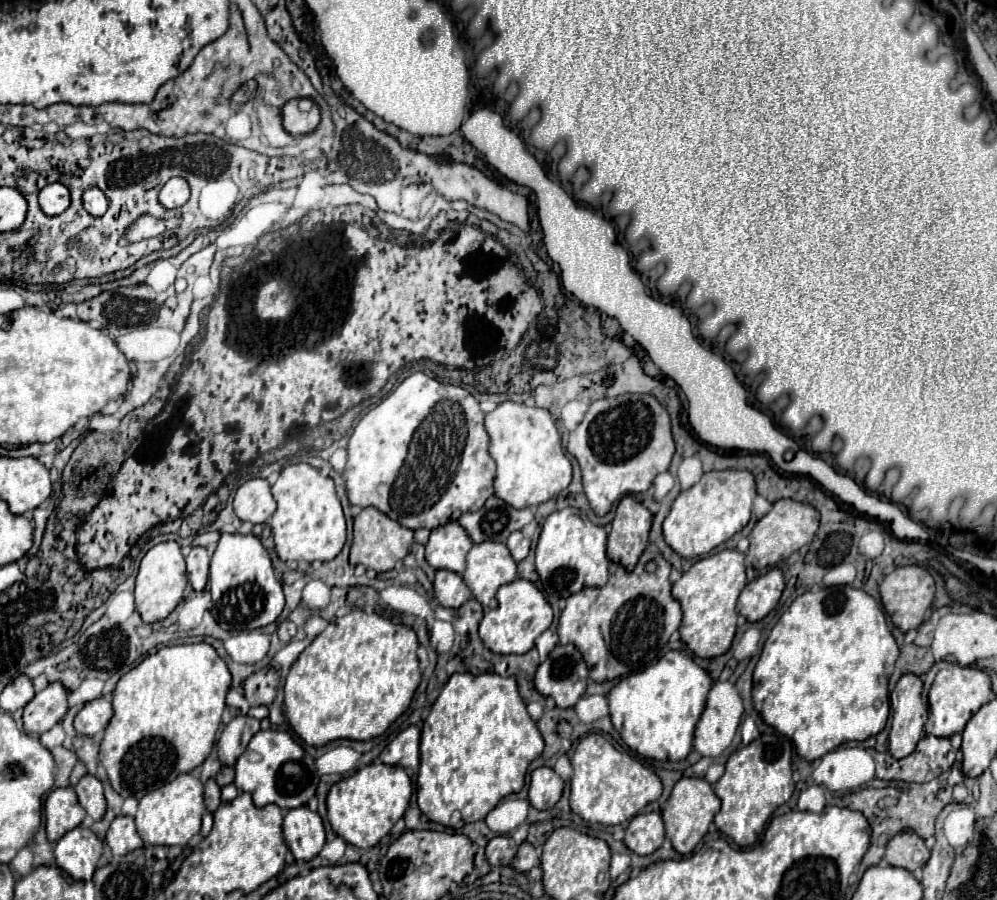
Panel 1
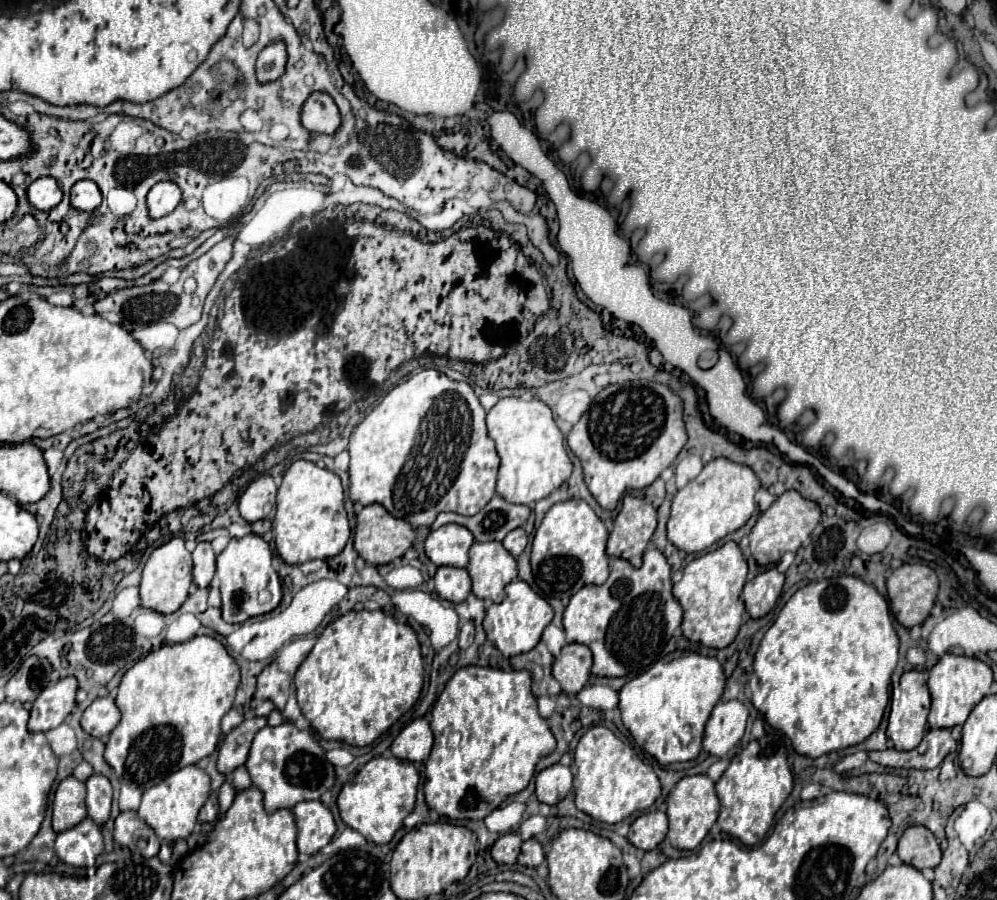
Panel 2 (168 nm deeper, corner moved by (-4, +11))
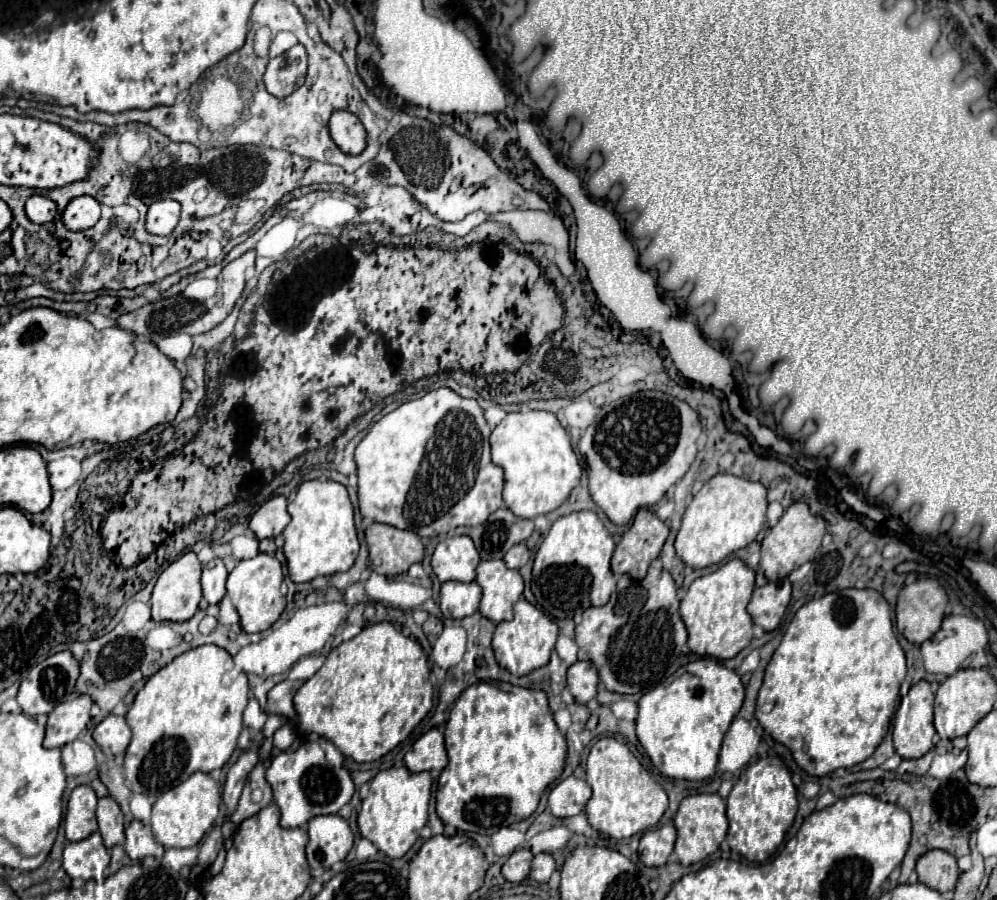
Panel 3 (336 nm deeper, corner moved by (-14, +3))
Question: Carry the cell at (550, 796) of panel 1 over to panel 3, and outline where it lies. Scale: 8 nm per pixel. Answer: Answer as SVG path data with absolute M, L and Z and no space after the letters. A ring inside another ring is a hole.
M570 775L552 787L548 795L548 809L554 817L572 817L586 807L590 795L592 789L586 785L586 781Z

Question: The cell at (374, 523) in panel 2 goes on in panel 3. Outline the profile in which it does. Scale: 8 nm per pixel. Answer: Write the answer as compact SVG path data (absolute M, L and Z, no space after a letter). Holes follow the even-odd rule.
M372 523L366 529L366 543L370 569L382 575L404 573L412 563L420 563L424 557L420 535L384 523Z

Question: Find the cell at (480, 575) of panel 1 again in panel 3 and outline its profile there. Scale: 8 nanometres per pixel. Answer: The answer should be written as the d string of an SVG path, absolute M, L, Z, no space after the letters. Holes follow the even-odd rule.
M502 559L480 561L476 569L476 583L482 587L480 613L494 623L512 619L512 607L524 591L520 571L508 569Z

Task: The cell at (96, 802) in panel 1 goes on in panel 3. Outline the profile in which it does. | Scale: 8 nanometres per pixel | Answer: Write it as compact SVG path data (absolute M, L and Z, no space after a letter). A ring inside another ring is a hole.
M110 795L98 799L96 817L104 845L108 845L108 849L124 841L124 815L120 813L120 805Z

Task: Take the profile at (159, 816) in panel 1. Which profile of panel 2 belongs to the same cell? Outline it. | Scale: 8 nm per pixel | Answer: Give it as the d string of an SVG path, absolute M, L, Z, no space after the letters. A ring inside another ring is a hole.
M186 765L180 771L166 777L164 781L160 781L158 785L144 791L138 817L142 817L142 821L146 821L160 839L166 841L186 839L194 831L198 811L208 801L208 793L210 793L210 777L206 775L206 771L202 771L198 765Z

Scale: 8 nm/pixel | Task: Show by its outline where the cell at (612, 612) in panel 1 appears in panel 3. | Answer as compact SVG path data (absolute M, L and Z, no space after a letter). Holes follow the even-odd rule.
M654 561L650 565L648 575L642 581L632 579L628 575L620 575L618 589L612 593L610 601L602 607L588 607L584 611L582 623L576 625L576 643L580 647L578 659L590 659L598 667L600 681L606 685L608 691L632 695L656 687L664 679L668 665L674 663L676 657L682 653L682 647L686 645L688 639L688 631L678 613L678 605L680 601L676 595L676 583L672 575L664 569L664 565L660 565L660 561Z

